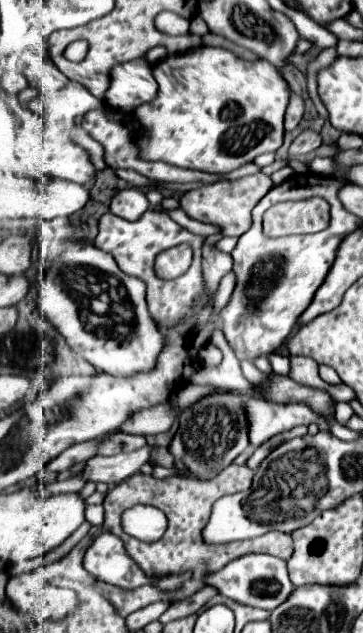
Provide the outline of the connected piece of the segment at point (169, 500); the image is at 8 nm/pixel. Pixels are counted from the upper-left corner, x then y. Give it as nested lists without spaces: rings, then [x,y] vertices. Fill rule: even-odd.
[[[230,464],[228,468],[224,468],[216,478],[212,480],[198,480],[198,478],[152,478],[146,476],[142,472],[130,476],[128,480],[116,484],[104,499],[105,519],[101,526],[92,527],[88,535],[70,550],[62,560],[46,566],[46,568],[38,568],[34,572],[34,580],[50,580],[56,576],[64,576],[64,578],[72,578],[72,580],[94,580],[96,586],[102,586],[102,594],[106,596],[106,600],[110,600],[110,604],[114,604],[114,608],[118,610],[118,614],[130,614],[134,610],[140,610],[156,600],[182,600],[192,596],[196,590],[200,590],[204,586],[204,576],[210,572],[216,572],[218,568],[224,568],[230,560],[244,556],[246,552],[266,552],[266,554],[274,554],[282,560],[288,560],[290,554],[294,552],[294,544],[292,544],[292,536],[284,534],[284,532],[268,532],[262,538],[254,538],[252,542],[230,542],[230,544],[206,544],[202,540],[202,528],[206,526],[208,518],[210,518],[210,510],[212,504],[226,496],[226,494],[236,494],[242,490],[248,490],[252,486],[252,476],[254,472],[248,466],[236,466]],[[136,504],[158,504],[158,508],[166,514],[168,518],[168,530],[164,532],[164,536],[158,542],[142,542],[136,540],[134,536],[128,536],[120,526],[120,516],[124,510],[136,506]],[[102,531],[114,532],[116,536],[120,536],[124,540],[126,552],[128,556],[142,566],[142,570],[146,572],[146,576],[150,578],[164,578],[164,576],[172,576],[172,574],[184,574],[188,570],[192,570],[192,578],[186,580],[180,588],[176,590],[160,590],[152,584],[144,586],[144,588],[136,588],[136,590],[122,590],[122,588],[114,588],[114,586],[104,586],[102,582],[96,582],[96,578],[92,578],[84,566],[82,566],[82,556],[84,550],[92,544],[94,538]]]

